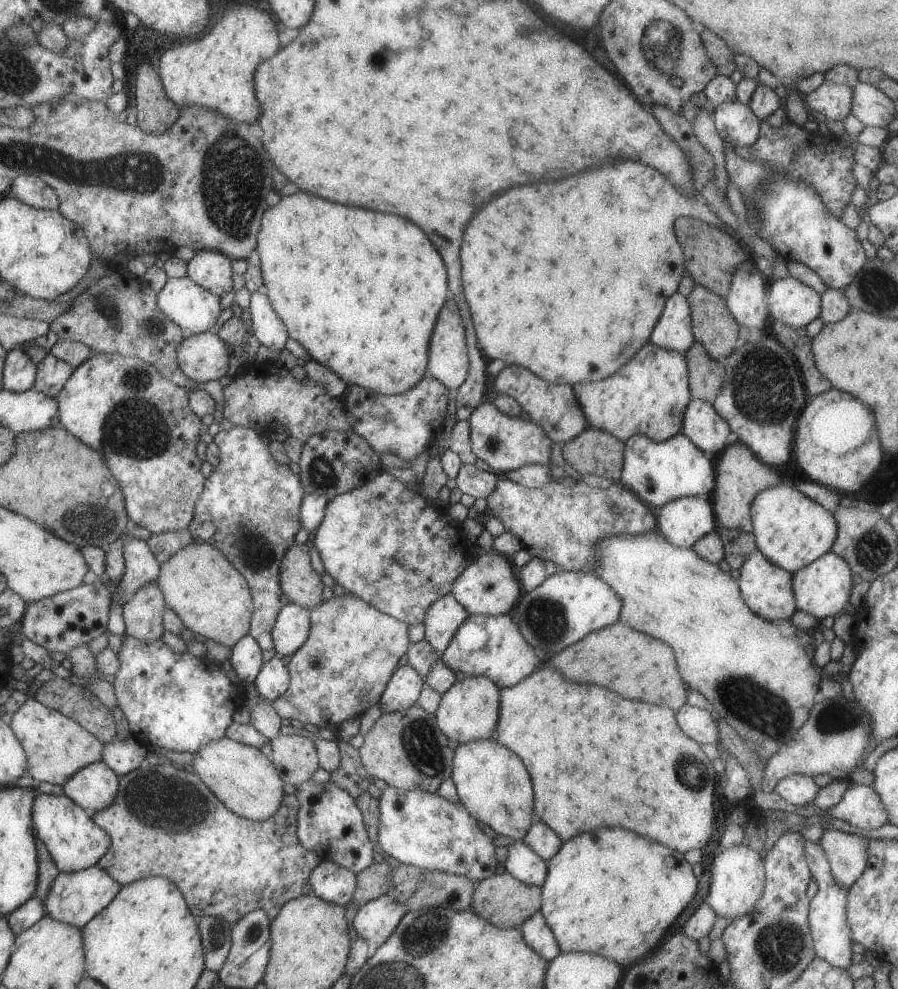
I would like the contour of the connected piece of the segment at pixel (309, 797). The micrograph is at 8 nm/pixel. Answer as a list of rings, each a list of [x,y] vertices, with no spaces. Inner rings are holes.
[[[312,779],[296,786],[296,800],[300,804],[297,815],[297,836],[304,848],[316,852],[322,858],[335,860],[356,875],[374,863],[376,853],[367,833],[357,800],[344,788],[331,781],[316,784]]]

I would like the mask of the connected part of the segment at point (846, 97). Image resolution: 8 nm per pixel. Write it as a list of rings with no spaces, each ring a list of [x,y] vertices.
[[[825,81],[817,90],[806,96],[810,111],[822,113],[827,119],[844,122],[851,114],[853,89]]]

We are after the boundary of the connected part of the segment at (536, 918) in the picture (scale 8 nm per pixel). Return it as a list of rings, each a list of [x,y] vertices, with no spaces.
[[[540,911],[530,916],[519,928],[526,944],[546,961],[550,962],[561,954],[558,940]]]

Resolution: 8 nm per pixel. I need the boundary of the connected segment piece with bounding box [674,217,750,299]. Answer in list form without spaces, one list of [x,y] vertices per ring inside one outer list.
[[[692,217],[678,218],[674,224],[674,230],[676,230],[678,242],[683,248],[687,274],[690,274],[695,280],[696,285],[702,285],[726,299],[731,289],[733,273],[736,272],[739,264],[750,258],[747,255],[747,247],[742,241],[734,240],[722,228],[714,227],[703,220]]]

